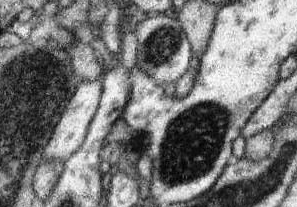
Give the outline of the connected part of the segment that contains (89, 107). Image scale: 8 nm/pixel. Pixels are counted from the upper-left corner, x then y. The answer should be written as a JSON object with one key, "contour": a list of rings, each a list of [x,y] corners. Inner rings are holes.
{"contour":[[[100,78],[100,80],[90,80],[90,82],[82,80],[78,84],[75,94],[72,96],[70,102],[68,102],[68,106],[66,106],[66,110],[64,110],[60,122],[58,122],[58,126],[54,128],[54,132],[52,132],[52,136],[50,136],[50,140],[46,144],[43,156],[44,162],[48,162],[48,160],[66,161],[82,146],[82,142],[84,142],[90,124],[94,119],[94,114],[96,114],[98,104],[100,104],[102,88],[103,78]]]}

